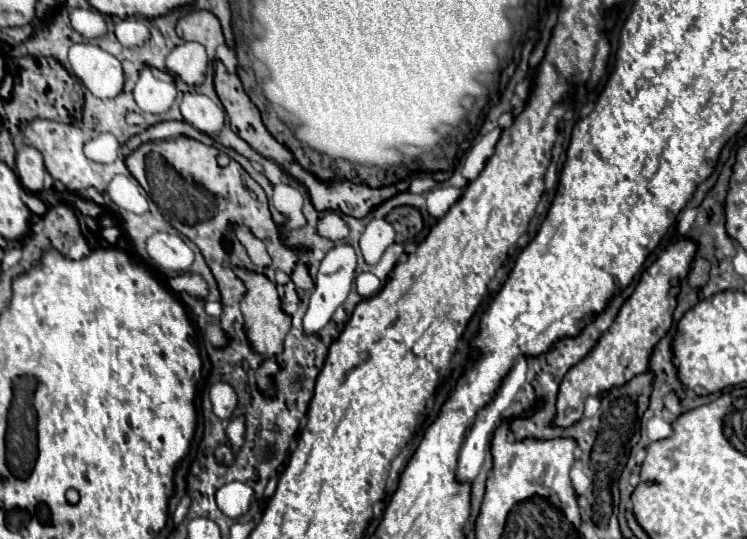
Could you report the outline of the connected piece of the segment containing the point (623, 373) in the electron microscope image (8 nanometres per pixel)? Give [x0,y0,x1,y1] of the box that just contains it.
[554,237,696,427]

